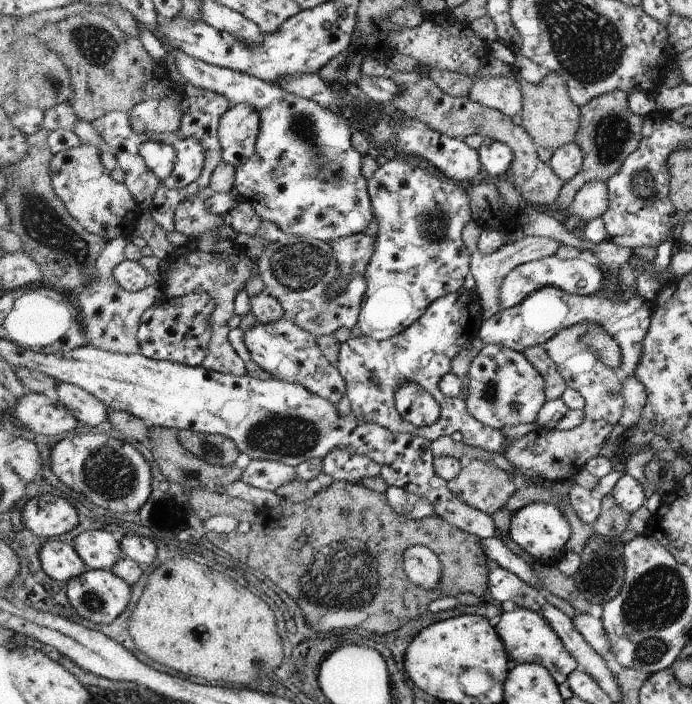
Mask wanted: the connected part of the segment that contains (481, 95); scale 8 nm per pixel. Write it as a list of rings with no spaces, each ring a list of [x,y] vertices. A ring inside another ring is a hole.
[[[511,73],[498,78],[478,78],[468,97],[478,104],[499,110],[510,118],[518,114],[524,106],[521,84],[516,82],[516,78],[512,78]]]

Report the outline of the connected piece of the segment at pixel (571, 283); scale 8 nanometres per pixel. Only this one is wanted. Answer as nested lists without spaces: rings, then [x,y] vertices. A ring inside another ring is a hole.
[[[556,255],[549,256],[520,264],[520,266],[508,271],[502,286],[500,286],[498,304],[502,309],[512,308],[512,306],[520,304],[522,300],[528,298],[532,292],[536,292],[545,286],[555,286],[568,294],[590,295],[599,292],[604,280],[606,278],[601,266],[590,257],[583,255],[574,260],[564,260]]]

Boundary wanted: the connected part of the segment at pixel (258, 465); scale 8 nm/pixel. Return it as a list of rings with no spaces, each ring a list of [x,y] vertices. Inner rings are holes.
[[[251,459],[240,478],[246,486],[266,492],[275,492],[280,486],[297,479],[297,469],[293,466],[271,460]]]

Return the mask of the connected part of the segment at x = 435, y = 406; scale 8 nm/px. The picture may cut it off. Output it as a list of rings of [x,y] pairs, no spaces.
[[[414,380],[402,384],[397,390],[396,403],[398,412],[410,424],[432,426],[441,418],[441,405],[430,392],[425,392],[421,385],[416,385]]]

